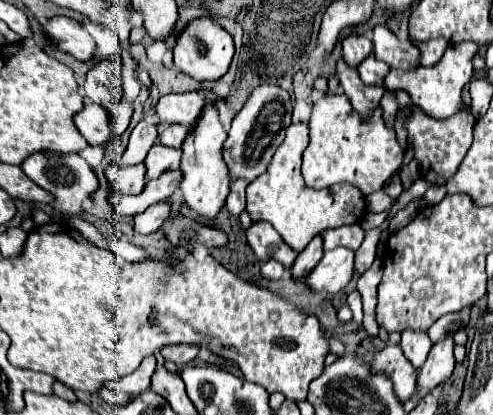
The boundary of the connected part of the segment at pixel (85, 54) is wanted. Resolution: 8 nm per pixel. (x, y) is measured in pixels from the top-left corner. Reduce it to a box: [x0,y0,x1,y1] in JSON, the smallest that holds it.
[44,16,96,62]

